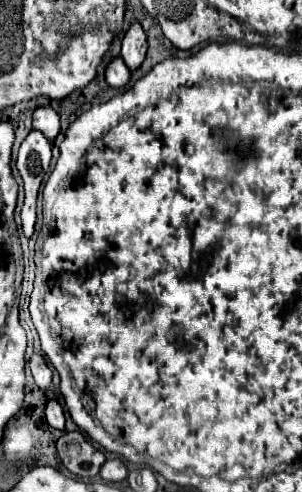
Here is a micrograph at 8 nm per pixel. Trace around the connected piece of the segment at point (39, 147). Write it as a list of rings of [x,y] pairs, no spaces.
[[[31,130],[27,138],[23,140],[19,148],[19,156],[17,156],[17,170],[23,178],[23,188],[25,188],[21,222],[23,222],[23,232],[27,238],[31,238],[35,230],[37,194],[43,182],[43,176],[49,170],[49,162],[51,162],[51,142],[39,130]]]

